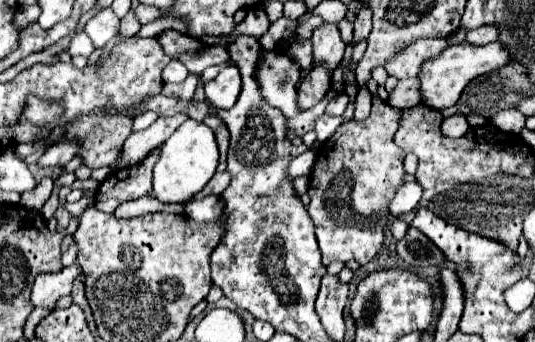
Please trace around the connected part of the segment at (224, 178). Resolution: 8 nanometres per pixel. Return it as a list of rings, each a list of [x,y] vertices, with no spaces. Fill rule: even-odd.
[[[216,172],[216,176],[200,190],[200,198],[204,198],[204,196],[208,196],[208,194],[222,194],[226,188],[228,188],[228,184],[230,184],[230,174],[228,172]]]

